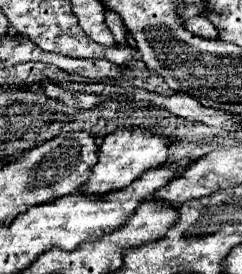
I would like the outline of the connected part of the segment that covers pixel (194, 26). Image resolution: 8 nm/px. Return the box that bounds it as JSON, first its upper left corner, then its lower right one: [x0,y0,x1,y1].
[186,16,218,40]

